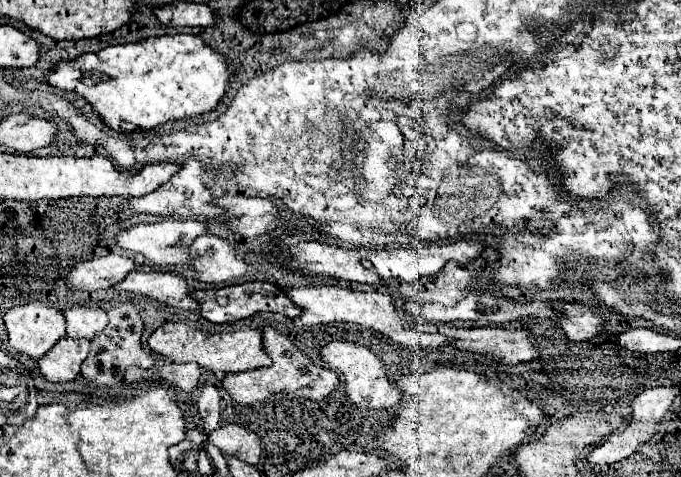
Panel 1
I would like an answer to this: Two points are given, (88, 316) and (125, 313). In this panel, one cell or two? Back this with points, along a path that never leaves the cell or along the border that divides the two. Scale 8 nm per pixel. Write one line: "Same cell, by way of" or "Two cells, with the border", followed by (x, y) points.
Two cells, with the border (90, 342), (94, 338), (101, 336), (102, 332), (105, 330), (105, 327), (108, 323), (108, 315), (106, 311)

